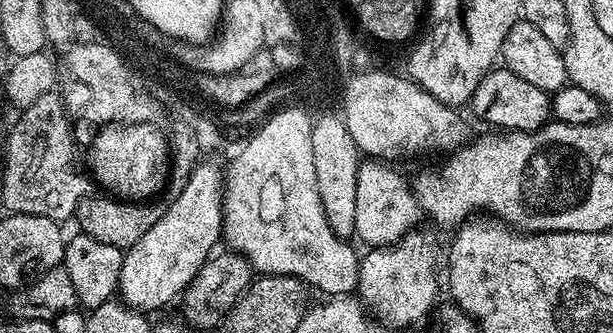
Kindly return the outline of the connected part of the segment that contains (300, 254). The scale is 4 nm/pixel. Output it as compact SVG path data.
M287 105L274 112L274 122L266 127L259 139L247 148L246 154L242 157L230 160L229 166L225 171L225 186L222 188L222 238L227 239L226 246L230 250L244 255L250 262L252 268L260 276L265 275L293 275L297 279L302 279L308 288L316 287L319 291L324 291L327 297L347 297L352 294L359 286L359 261L360 256L355 255L355 251L350 246L348 240L337 237L333 229L329 227L329 221L325 217L325 205L321 205L321 193L317 193L317 169L313 169L313 133L311 125L312 116L303 112L304 108L299 105Z

